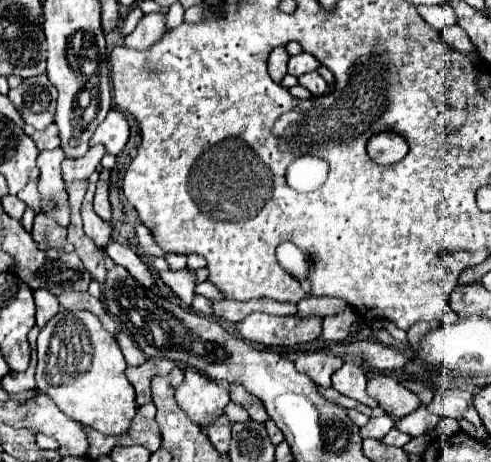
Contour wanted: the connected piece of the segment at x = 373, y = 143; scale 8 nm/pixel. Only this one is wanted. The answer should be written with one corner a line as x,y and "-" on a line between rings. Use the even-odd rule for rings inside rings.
381,132
381,134
373,136
373,140
369,140
367,154
371,156
373,162
393,164
393,162
399,162
401,158
405,158
407,144
405,144
405,138
395,132

